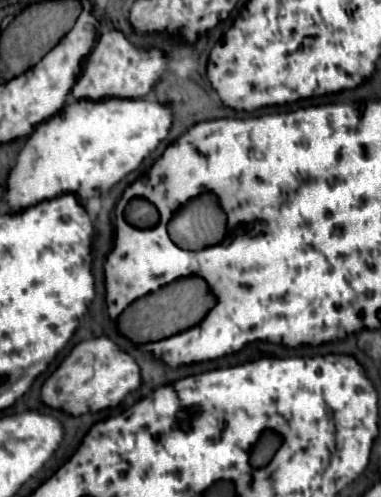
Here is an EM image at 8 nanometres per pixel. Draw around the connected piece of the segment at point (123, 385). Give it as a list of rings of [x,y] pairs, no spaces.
[[[99,337],[73,347],[63,363],[43,383],[41,401],[51,409],[59,409],[73,417],[79,417],[83,413],[97,413],[117,407],[119,401],[139,385],[141,377],[135,359],[121,351],[111,339]]]

